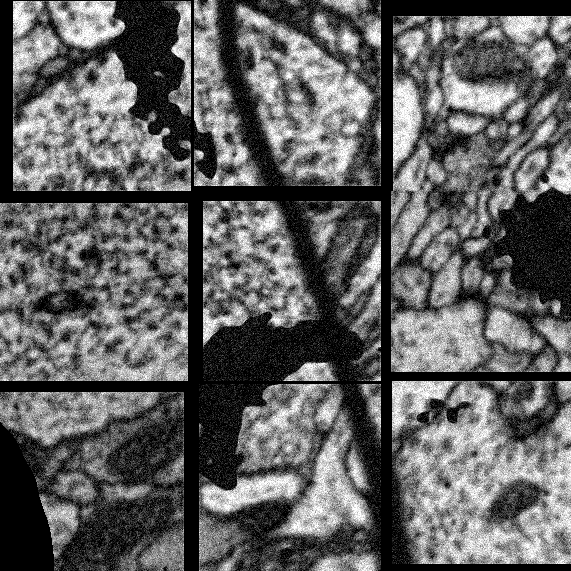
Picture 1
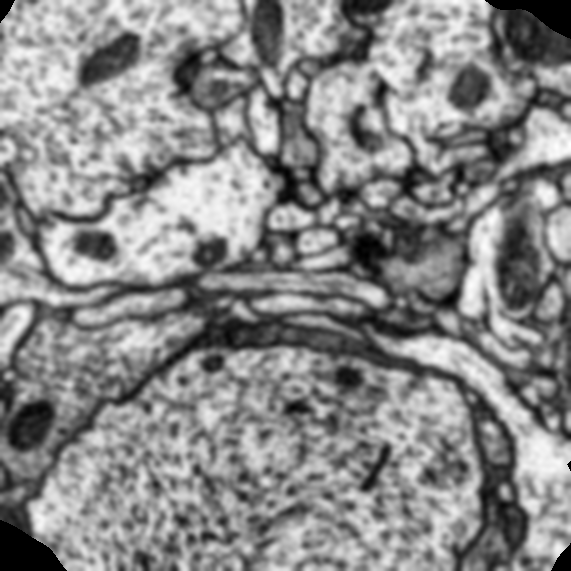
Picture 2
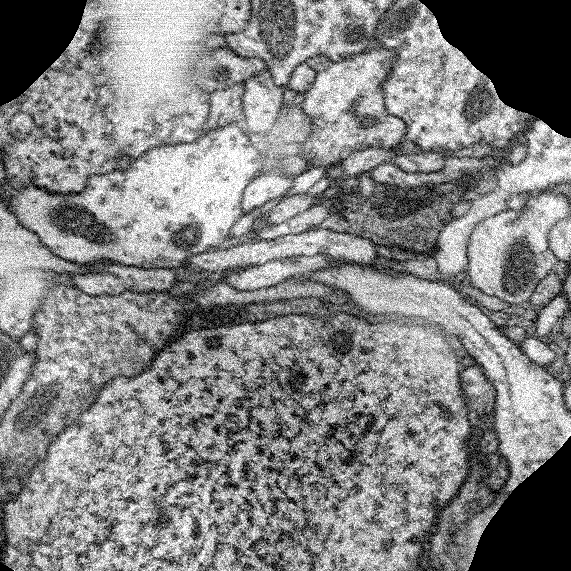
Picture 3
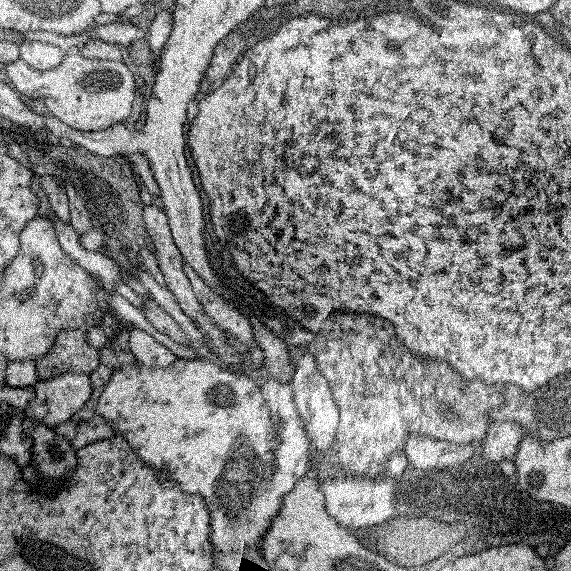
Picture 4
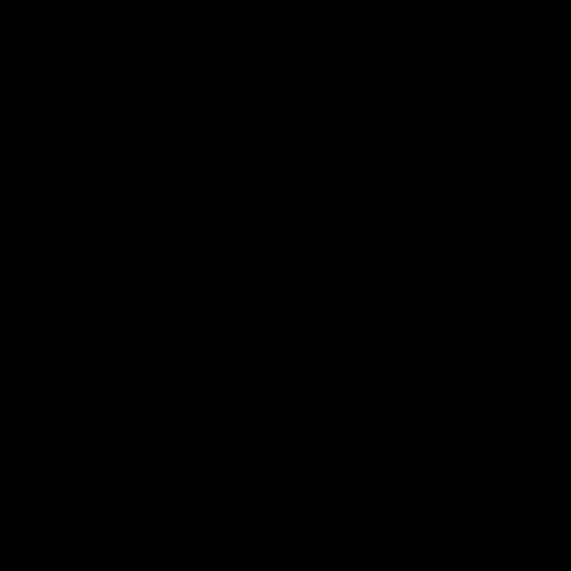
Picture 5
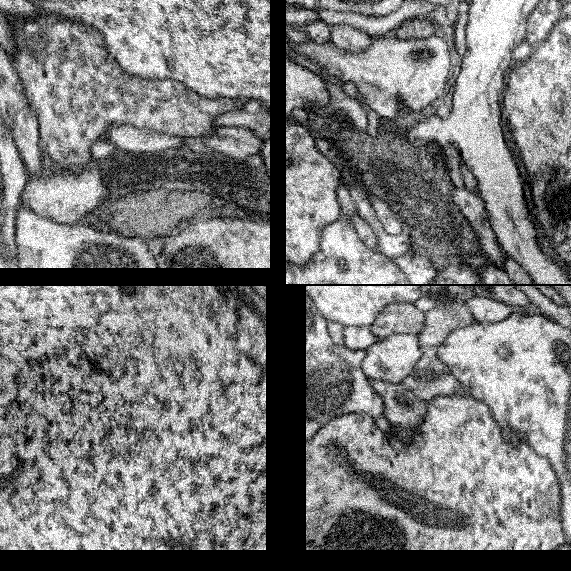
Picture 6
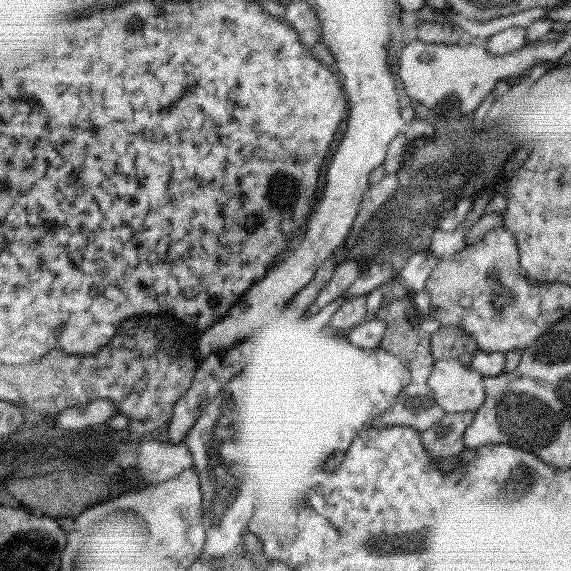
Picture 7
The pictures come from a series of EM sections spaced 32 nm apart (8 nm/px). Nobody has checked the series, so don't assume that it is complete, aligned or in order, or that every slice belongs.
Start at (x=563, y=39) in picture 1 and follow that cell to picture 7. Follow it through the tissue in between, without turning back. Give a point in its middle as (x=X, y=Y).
(x=536, y=31)

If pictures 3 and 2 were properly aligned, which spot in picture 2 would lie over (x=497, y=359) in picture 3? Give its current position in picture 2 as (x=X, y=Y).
(x=514, y=418)

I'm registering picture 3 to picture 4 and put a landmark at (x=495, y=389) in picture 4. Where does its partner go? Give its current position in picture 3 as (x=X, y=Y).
(x=25, y=469)

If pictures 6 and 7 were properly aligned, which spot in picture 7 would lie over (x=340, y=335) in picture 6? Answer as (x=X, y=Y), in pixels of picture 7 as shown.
(x=509, y=362)

